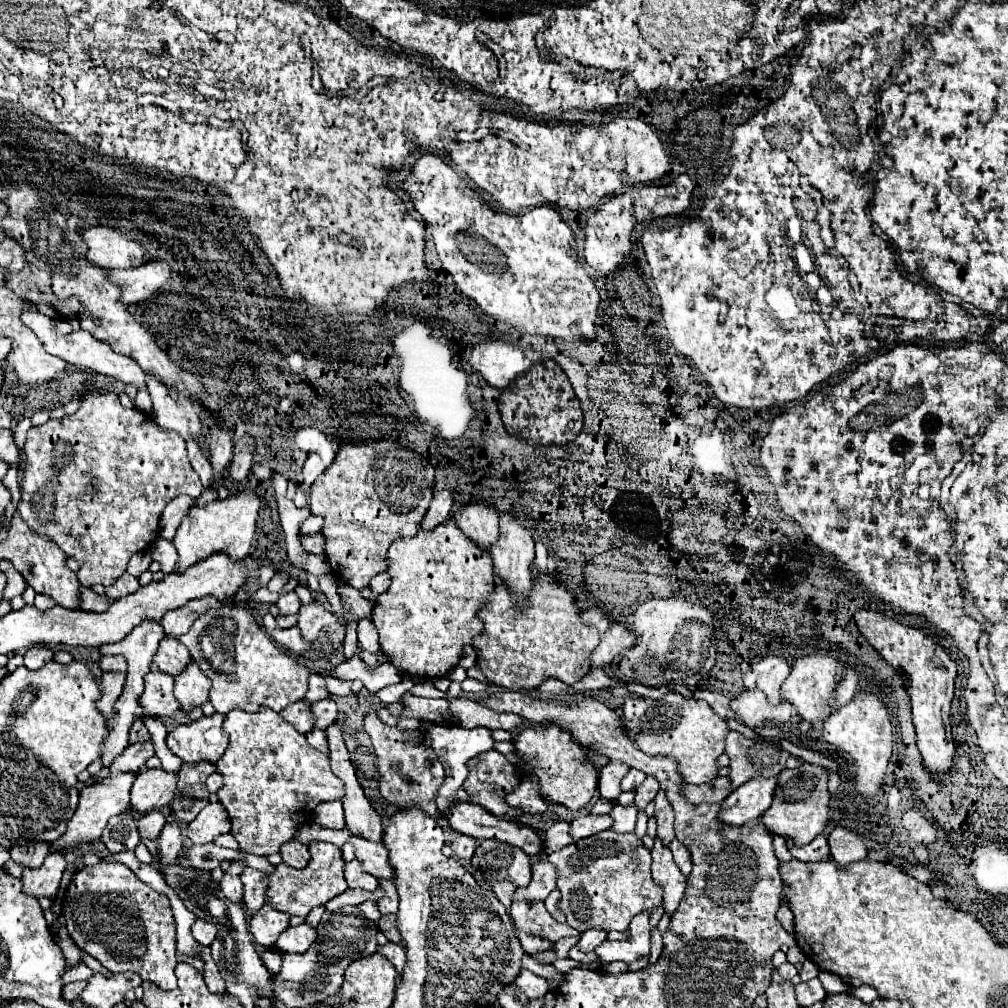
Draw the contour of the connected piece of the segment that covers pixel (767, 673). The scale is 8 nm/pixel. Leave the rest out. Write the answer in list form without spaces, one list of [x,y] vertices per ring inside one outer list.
[[[768,656],[752,664],[751,670],[744,676],[743,683],[748,689],[751,689],[751,685],[755,685],[762,690],[768,696],[770,704],[780,704],[782,702],[780,686],[788,674],[790,674],[790,666],[788,662],[784,662],[784,658]]]

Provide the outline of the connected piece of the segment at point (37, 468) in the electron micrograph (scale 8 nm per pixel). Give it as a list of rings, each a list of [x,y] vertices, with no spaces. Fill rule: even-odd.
[[[88,394],[84,396],[84,400],[80,402],[80,408],[76,410],[76,414],[72,416],[64,416],[60,420],[48,420],[46,424],[38,426],[38,428],[30,428],[28,430],[28,438],[26,438],[26,474],[24,474],[24,488],[22,488],[22,498],[18,504],[18,512],[24,518],[24,522],[30,526],[30,530],[34,530],[38,536],[46,536],[52,542],[56,542],[62,552],[70,558],[74,558],[76,562],[80,562],[80,570],[78,570],[78,580],[82,586],[92,588],[96,584],[102,586],[110,586],[114,584],[114,580],[118,576],[122,576],[126,572],[126,566],[130,562],[130,558],[136,552],[144,552],[148,550],[150,542],[154,542],[158,538],[158,524],[160,524],[160,516],[164,506],[174,500],[176,496],[188,494],[192,498],[198,498],[202,492],[202,482],[200,476],[196,474],[196,470],[192,468],[188,454],[186,454],[186,444],[184,440],[178,440],[178,436],[170,436],[170,432],[162,432],[162,428],[158,428],[158,424],[154,424],[152,418],[144,416],[138,410],[124,410],[120,406],[120,400],[116,394]]]

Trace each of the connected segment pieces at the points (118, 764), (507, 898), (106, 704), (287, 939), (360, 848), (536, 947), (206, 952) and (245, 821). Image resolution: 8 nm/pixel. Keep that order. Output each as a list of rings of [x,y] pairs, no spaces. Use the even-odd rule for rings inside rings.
[[[148,740],[146,744],[128,746],[120,756],[116,756],[112,760],[112,766],[108,768],[108,776],[106,778],[116,778],[116,776],[126,774],[126,772],[140,772],[144,768],[144,762],[150,756],[154,756],[152,740]]]
[[[498,882],[498,884],[494,884],[492,886],[492,890],[494,890],[494,894],[498,896],[498,900],[510,910],[510,904],[512,904],[512,892],[516,890],[514,888],[514,884],[508,884],[508,882]]]
[[[120,672],[102,674],[102,696],[100,696],[100,700],[96,700],[96,708],[98,708],[98,712],[102,712],[106,722],[110,722],[114,718],[114,704],[122,694],[124,678],[126,676]]]
[[[300,924],[300,926],[290,926],[286,928],[278,940],[276,940],[276,948],[280,952],[296,952],[302,954],[310,948],[310,944],[316,940],[316,930],[310,928],[308,924]]]
[[[350,836],[348,842],[354,846],[356,860],[362,864],[364,872],[368,872],[376,878],[388,878],[388,880],[394,878],[394,872],[390,872],[388,852],[386,852],[384,844],[374,844],[374,842],[368,842],[358,836]]]
[[[518,932],[518,938],[522,940],[522,948],[526,948],[526,954],[534,954],[534,952],[542,952],[542,950],[552,948],[552,944],[548,940],[542,940],[536,936],[526,936],[526,934]]]
[[[200,946],[200,948],[202,948],[202,960],[206,964],[204,980],[206,980],[208,990],[214,992],[214,994],[226,994],[226,984],[224,984],[220,972],[218,972],[218,966],[214,964],[214,960],[210,956],[210,948],[206,948],[206,946]]]
[[[262,706],[250,714],[244,710],[230,710],[224,718],[224,730],[230,734],[230,744],[216,764],[216,770],[224,776],[224,786],[218,790],[218,800],[226,806],[232,820],[232,834],[242,852],[248,854],[272,854],[292,838],[294,828],[312,820],[314,808],[320,802],[342,800],[344,784],[330,768],[328,754],[312,748],[304,734],[296,732],[278,712]]]

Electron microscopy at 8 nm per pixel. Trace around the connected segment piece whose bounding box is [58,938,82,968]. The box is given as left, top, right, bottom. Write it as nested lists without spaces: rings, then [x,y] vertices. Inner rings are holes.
[[[66,938],[66,940],[58,940],[58,944],[62,946],[62,952],[64,952],[66,960],[68,960],[68,968],[74,966],[74,964],[78,964],[78,962],[82,960],[82,956],[80,956],[80,948],[78,948],[70,938]]]

